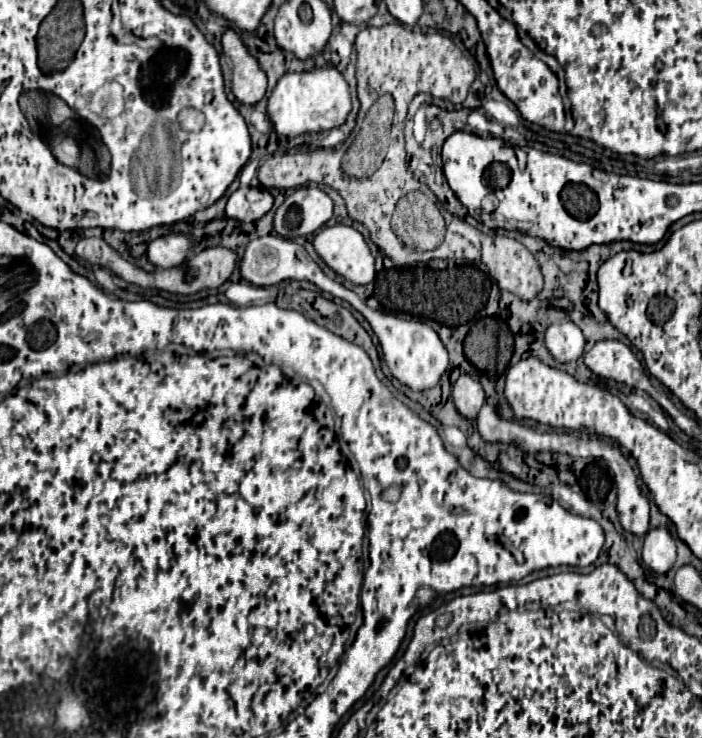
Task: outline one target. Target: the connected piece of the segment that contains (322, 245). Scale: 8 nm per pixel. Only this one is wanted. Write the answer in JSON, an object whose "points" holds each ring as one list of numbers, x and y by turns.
{"points":[[350,225,322,227,314,237,314,249,330,269,356,285,368,285,376,275,368,241]]}

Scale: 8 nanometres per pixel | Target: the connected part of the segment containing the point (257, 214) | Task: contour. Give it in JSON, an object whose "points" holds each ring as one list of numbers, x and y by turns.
{"points":[[240,187,226,203,226,215,238,221,256,221,266,215,274,205,274,197,266,189]]}

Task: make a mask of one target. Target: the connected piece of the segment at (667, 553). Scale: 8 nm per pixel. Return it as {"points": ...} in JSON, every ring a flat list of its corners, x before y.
{"points":[[654,527,646,533,644,549,642,549,644,563,658,573,666,573,676,561,676,537,672,535,670,527]]}

